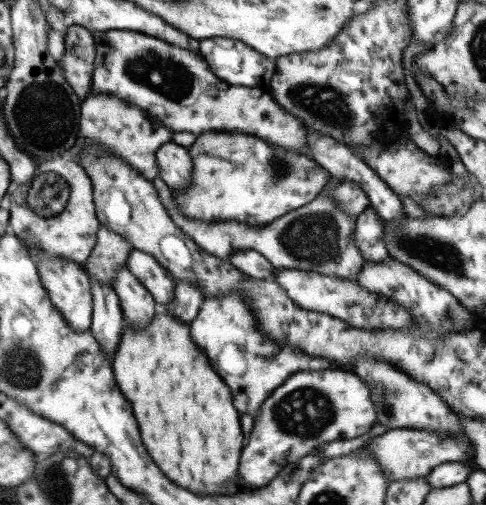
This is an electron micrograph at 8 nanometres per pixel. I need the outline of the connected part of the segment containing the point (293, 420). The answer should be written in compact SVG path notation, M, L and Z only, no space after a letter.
M349 370L299 371L289 375L252 418L247 443L240 451L238 477L259 488L273 479L283 466L295 463L321 444L367 434L376 425L373 407L369 389Z

